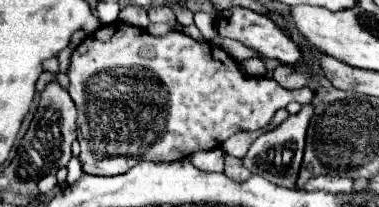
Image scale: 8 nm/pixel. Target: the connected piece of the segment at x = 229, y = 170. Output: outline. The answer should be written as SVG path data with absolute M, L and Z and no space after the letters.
M224 152L224 162L226 162L226 166L224 166L224 174L226 174L228 178L232 178L232 180L236 180L236 182L242 182L242 180L248 180L248 178L252 176L252 174L244 168L242 160L230 156L228 152Z

